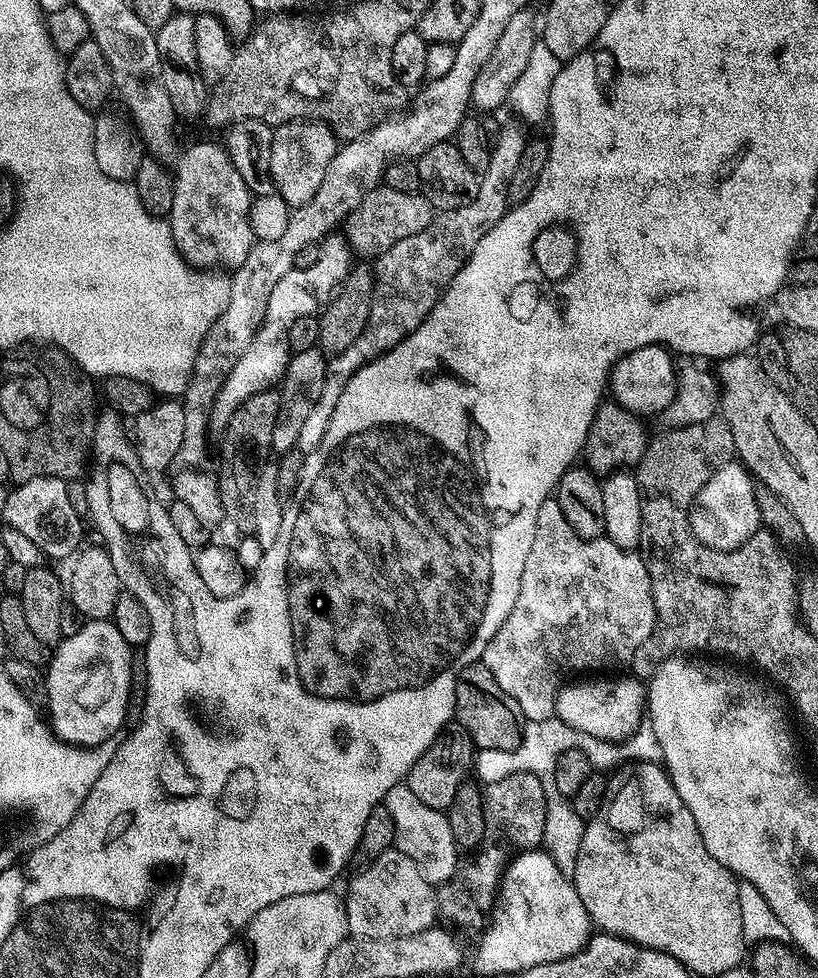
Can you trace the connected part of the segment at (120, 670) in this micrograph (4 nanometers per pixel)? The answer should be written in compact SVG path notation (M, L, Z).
M111 619L88 620L76 633L65 635L55 645L54 655L46 665L48 699L47 715L50 727L60 739L68 744L91 746L113 739L116 731L124 724L124 715L128 712L128 691L132 688L132 654L125 638L118 632Z

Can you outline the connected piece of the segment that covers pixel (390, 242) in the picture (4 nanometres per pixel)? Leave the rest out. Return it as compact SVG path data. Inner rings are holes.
M383 186L375 188L365 192L360 204L344 223L345 240L357 257L380 257L394 246L394 242L402 242L402 238L410 238L426 230L434 215L431 202L420 192L403 192Z

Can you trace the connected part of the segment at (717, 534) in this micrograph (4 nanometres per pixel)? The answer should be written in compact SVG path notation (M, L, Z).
M723 464L694 497L692 511L688 514L688 526L696 536L696 541L727 554L753 539L757 535L756 527L761 527L762 524L756 489L753 477L743 464Z

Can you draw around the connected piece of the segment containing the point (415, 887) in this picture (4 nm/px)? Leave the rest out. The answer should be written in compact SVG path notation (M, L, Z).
M383 852L367 868L357 871L346 893L348 931L371 940L394 940L400 936L416 936L437 923L436 892L422 878L418 866L406 854Z

